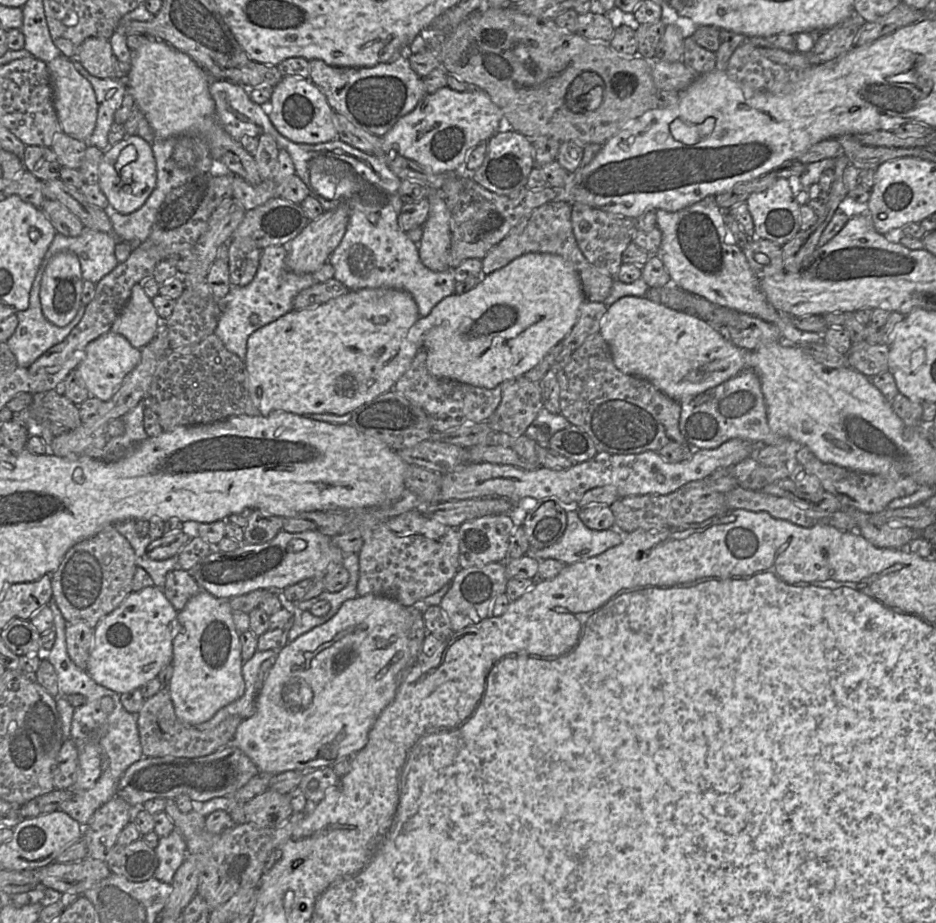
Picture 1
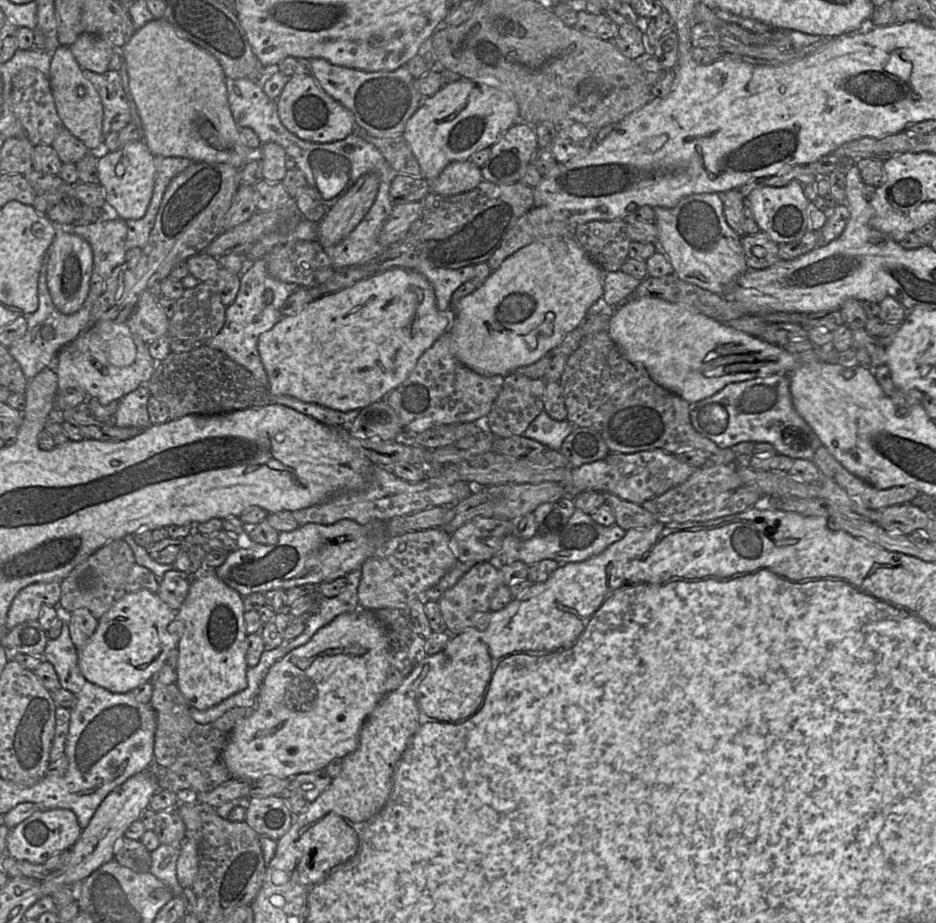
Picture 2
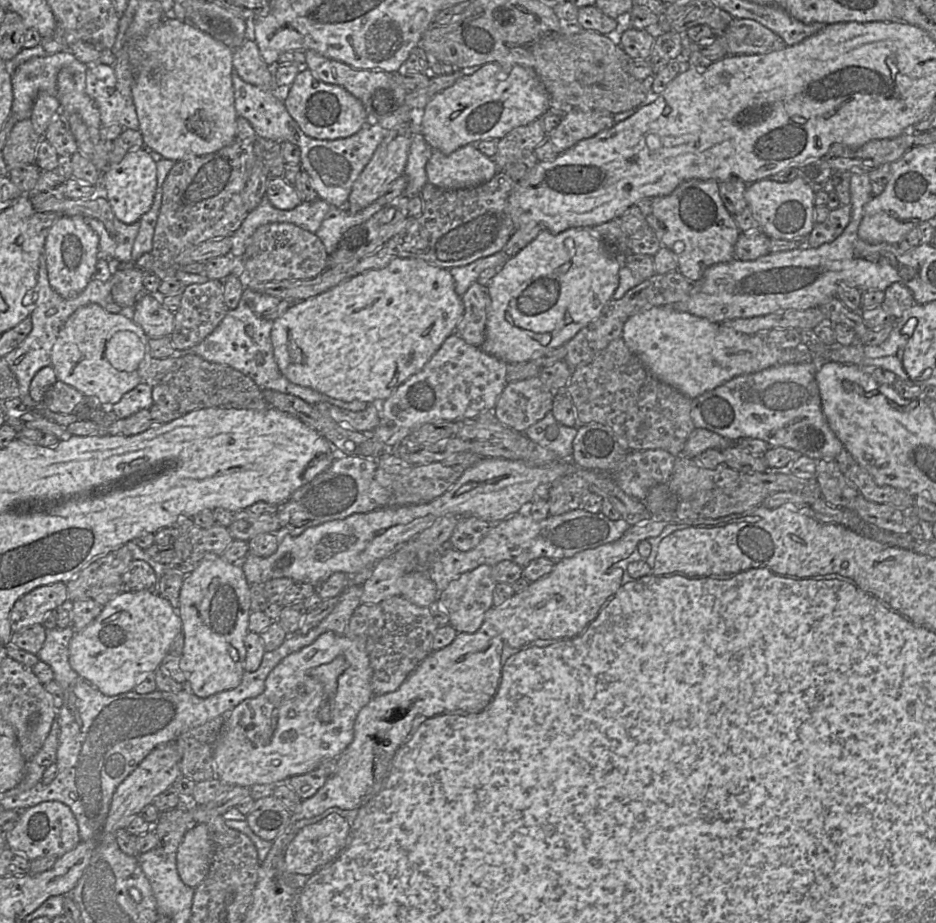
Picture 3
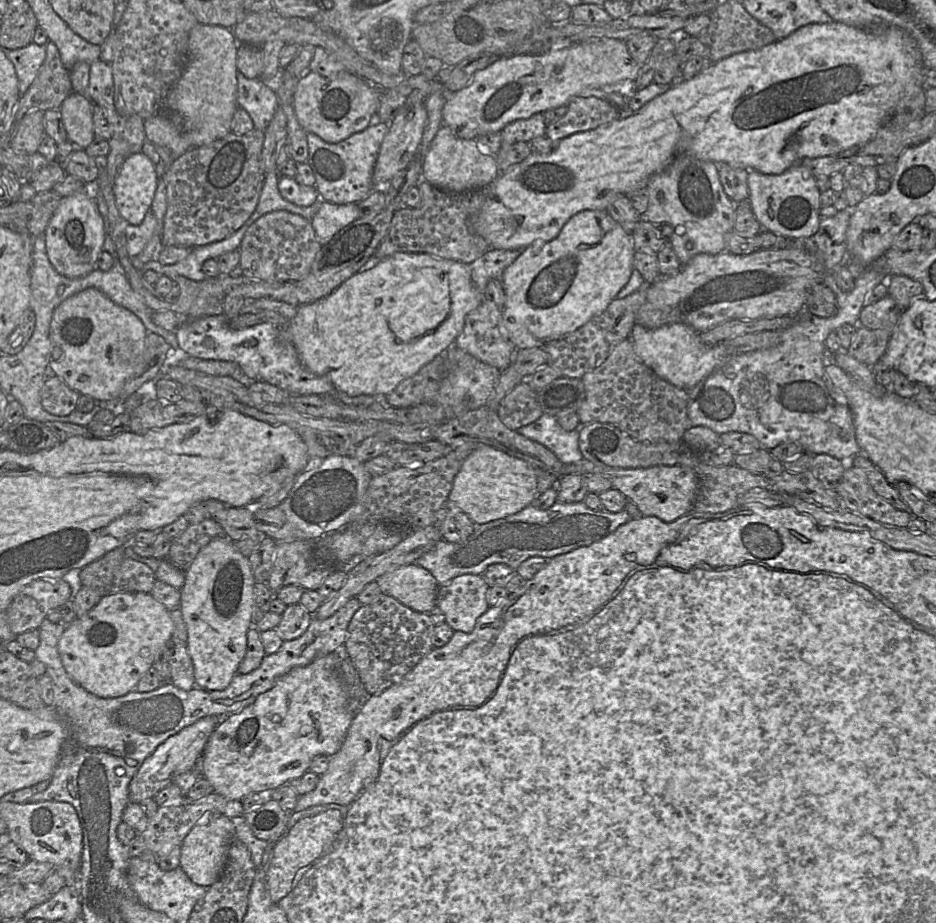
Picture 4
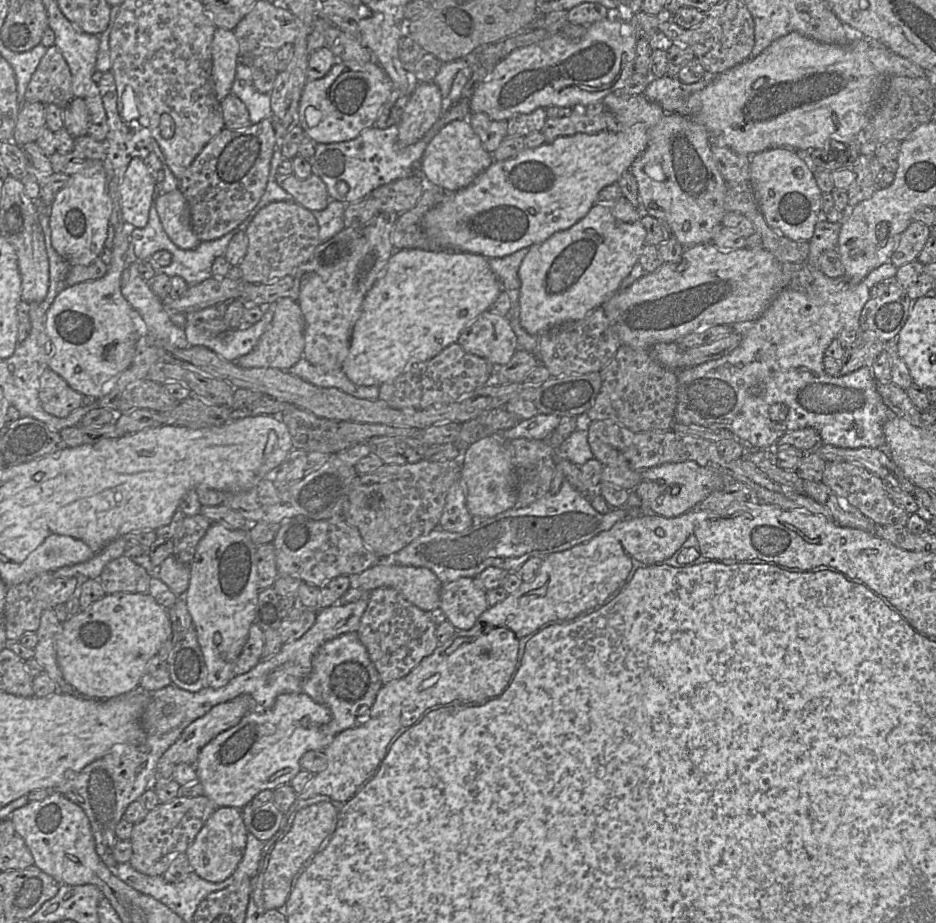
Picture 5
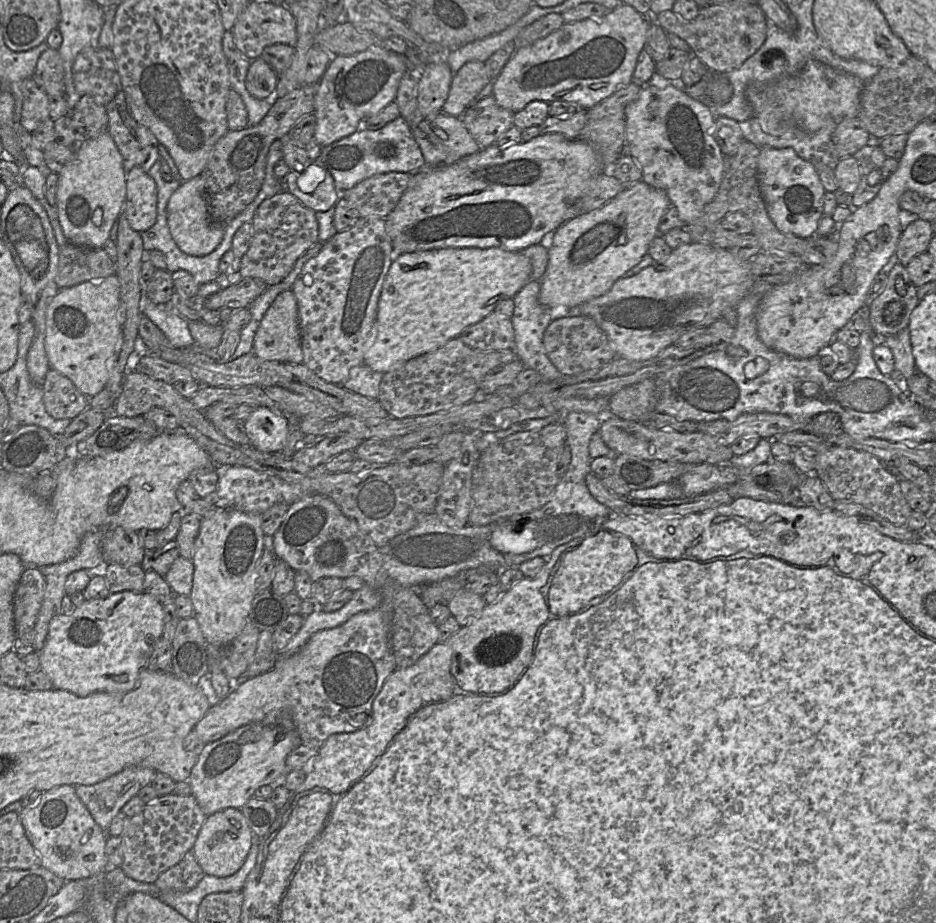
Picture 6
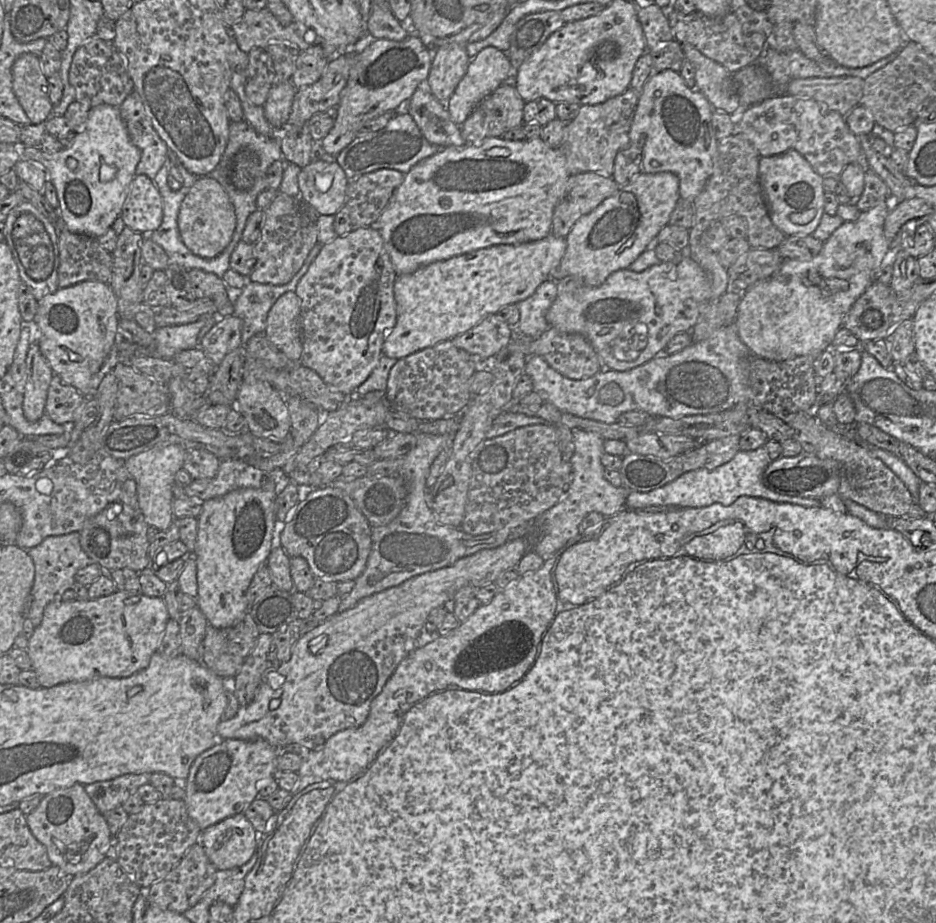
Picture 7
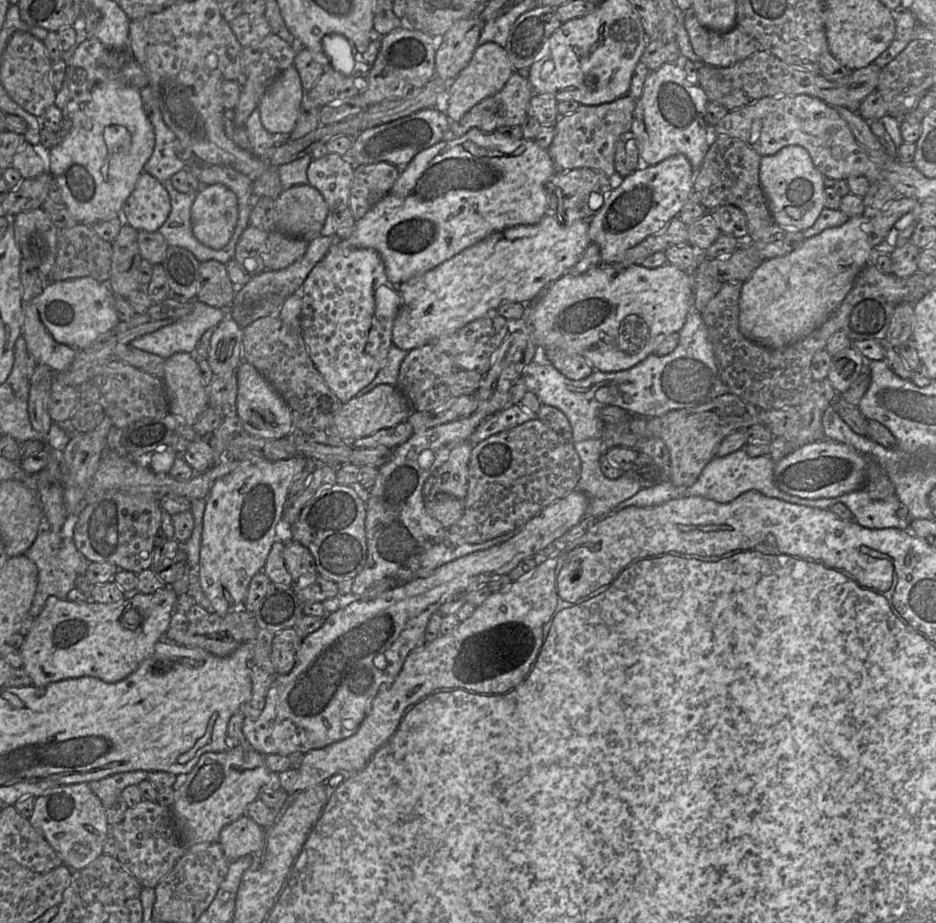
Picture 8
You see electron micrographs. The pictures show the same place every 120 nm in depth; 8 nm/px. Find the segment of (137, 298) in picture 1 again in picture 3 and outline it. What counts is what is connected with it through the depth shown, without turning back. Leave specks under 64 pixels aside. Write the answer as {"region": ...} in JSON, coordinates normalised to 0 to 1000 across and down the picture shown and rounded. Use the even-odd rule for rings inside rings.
{"region":[[[154,316],[139,338],[159,367],[181,365],[186,354],[186,339],[176,334],[169,319]]]}

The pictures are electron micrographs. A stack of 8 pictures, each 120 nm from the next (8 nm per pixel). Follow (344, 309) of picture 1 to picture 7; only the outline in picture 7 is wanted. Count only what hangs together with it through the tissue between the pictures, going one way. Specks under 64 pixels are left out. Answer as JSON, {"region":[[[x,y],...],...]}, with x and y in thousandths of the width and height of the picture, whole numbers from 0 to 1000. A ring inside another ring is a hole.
{"region":[[[589,252],[578,260],[557,264],[531,264],[463,284],[439,297],[424,298],[420,312],[423,350],[411,365],[408,384],[425,390],[469,371],[482,368],[510,352],[519,342],[564,323],[579,306],[589,300],[604,274],[605,267],[604,257],[595,257]]]}

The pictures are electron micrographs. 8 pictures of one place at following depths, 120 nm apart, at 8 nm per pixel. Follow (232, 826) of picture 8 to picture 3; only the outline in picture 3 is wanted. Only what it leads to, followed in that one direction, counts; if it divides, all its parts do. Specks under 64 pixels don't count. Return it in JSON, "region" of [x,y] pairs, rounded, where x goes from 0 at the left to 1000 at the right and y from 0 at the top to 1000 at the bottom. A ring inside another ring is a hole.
{"region":[[[218,892],[204,895],[198,902],[188,924],[192,951],[204,962],[212,961],[220,951],[228,926],[228,910]]]}

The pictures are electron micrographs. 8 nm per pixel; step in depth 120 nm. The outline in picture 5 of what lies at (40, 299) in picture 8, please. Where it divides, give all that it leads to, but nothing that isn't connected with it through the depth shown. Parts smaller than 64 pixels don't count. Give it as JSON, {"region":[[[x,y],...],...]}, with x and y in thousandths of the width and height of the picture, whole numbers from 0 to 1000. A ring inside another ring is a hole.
{"region":[[[134,241],[132,249],[123,250],[120,281],[110,300],[71,311],[49,340],[48,356],[56,374],[52,399],[89,429],[108,431],[122,411],[139,397],[144,384],[152,348],[129,317],[134,284],[138,287],[146,282],[139,262],[142,247]]]}

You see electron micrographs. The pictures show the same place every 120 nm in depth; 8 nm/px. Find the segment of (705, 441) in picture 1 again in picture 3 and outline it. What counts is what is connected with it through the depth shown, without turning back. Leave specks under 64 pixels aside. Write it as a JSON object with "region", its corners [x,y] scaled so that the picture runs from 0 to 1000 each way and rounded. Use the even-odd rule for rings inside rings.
{"region":[[[839,394],[782,410],[738,432],[743,464],[761,467],[781,479],[790,475],[817,478],[823,485],[835,483],[869,498],[892,498],[902,486],[879,447],[872,403],[875,394]]]}

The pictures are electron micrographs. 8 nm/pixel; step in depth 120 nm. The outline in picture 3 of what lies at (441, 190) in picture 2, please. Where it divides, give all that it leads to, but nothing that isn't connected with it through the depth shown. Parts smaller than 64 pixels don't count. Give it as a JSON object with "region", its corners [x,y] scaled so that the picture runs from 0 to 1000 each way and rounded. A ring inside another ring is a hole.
{"region":[[[499,156],[475,168],[463,163],[455,178],[457,198],[472,206],[512,202],[532,187],[531,179],[507,156]]]}

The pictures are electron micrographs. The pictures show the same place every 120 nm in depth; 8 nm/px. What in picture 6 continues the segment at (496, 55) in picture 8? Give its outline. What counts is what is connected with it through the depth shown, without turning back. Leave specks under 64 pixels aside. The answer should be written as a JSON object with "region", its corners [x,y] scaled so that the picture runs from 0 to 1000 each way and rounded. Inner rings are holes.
{"region":[[[499,67],[484,83],[472,121],[481,126],[493,127],[522,89],[517,67]]]}

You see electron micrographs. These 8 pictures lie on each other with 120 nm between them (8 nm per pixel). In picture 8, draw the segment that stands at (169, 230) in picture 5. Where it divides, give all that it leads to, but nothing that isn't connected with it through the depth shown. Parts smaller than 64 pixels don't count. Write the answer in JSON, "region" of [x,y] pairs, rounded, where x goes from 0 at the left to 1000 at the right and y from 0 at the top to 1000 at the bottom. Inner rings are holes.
{"region":[[[239,199],[217,200],[204,224],[207,256],[226,270],[237,270],[247,259],[254,238],[252,211]]]}

